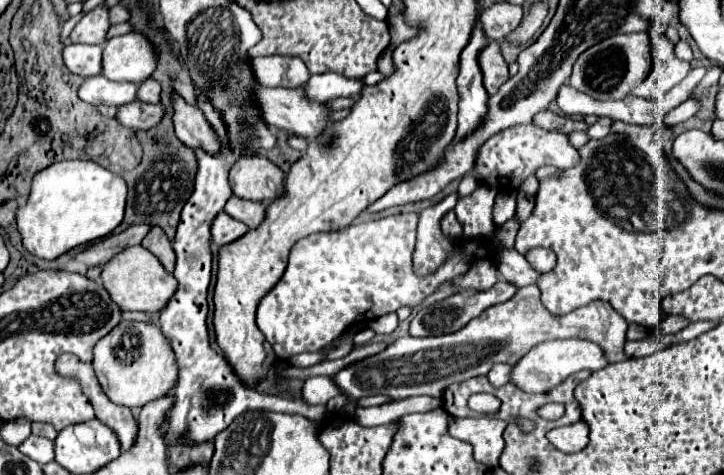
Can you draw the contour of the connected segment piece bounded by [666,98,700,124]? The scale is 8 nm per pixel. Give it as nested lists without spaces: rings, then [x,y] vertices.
[[[689,98],[684,103],[673,109],[668,113],[668,124],[678,124],[678,122],[684,122],[690,117],[694,116],[700,109],[700,103],[698,100]]]

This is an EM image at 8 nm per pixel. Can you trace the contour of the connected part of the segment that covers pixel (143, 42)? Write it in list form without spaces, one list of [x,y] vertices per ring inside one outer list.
[[[130,32],[110,38],[104,46],[102,74],[108,80],[142,84],[158,66],[156,46],[142,34]]]

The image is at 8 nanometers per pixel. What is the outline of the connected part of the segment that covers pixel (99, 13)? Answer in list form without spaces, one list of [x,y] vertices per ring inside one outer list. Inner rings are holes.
[[[98,4],[76,24],[76,28],[70,34],[70,42],[74,42],[74,44],[104,44],[108,28],[110,28],[108,8],[106,8],[106,4]]]

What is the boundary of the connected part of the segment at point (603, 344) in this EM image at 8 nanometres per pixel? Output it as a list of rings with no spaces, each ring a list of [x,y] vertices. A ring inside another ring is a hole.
[[[530,284],[518,288],[518,292],[502,304],[490,306],[478,318],[468,322],[462,330],[444,336],[414,338],[404,336],[390,344],[384,352],[370,356],[362,362],[356,362],[334,376],[334,382],[344,390],[352,400],[360,396],[384,394],[392,400],[408,396],[442,396],[452,382],[462,382],[474,376],[484,376],[494,364],[516,364],[524,354],[530,352],[540,342],[556,338],[584,338],[600,348],[604,348],[610,362],[624,360],[624,342],[626,342],[628,322],[608,308],[608,302],[594,302],[592,306],[582,306],[570,314],[554,316],[540,302],[538,286]]]

